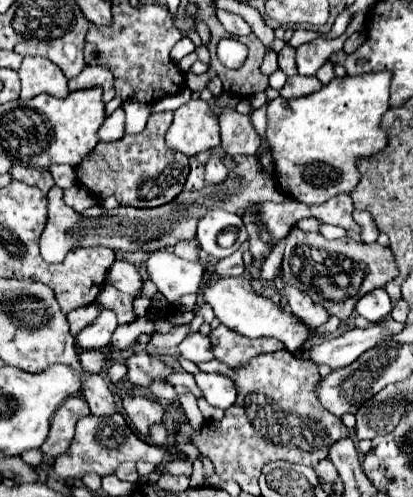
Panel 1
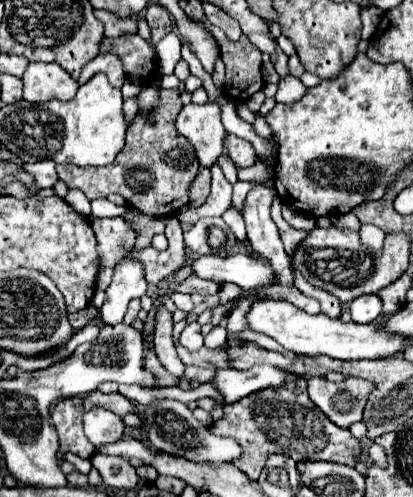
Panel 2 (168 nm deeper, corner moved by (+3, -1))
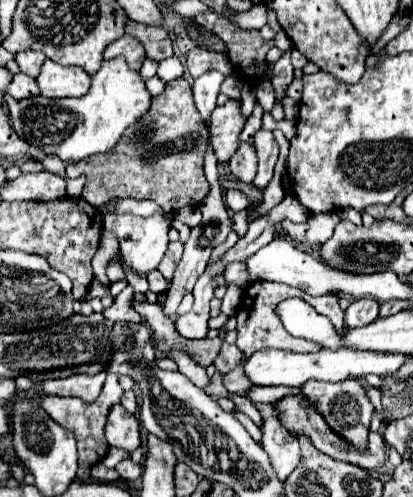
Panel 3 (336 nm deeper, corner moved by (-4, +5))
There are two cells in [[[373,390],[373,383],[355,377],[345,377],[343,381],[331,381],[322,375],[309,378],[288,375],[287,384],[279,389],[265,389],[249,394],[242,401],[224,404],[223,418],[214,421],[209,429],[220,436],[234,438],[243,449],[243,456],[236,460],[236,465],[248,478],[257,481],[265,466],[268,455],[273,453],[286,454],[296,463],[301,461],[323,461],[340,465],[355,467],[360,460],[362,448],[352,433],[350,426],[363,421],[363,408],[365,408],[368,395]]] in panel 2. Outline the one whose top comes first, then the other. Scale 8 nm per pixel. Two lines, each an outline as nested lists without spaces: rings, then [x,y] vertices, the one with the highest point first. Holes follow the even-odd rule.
[[[288,375],[287,384],[283,388],[259,390],[244,397],[242,401],[224,404],[223,407],[223,418],[214,421],[209,429],[217,435],[234,438],[240,444],[243,456],[234,465],[252,480],[258,480],[268,455],[273,453],[286,454],[296,463],[323,461],[355,467],[360,460],[360,441],[349,429],[336,427],[310,401],[305,377]]]
[[[322,375],[307,378],[307,394],[316,407],[336,427],[350,429],[352,424],[363,421],[368,395],[373,383],[355,377],[345,377],[343,381],[331,381]]]

